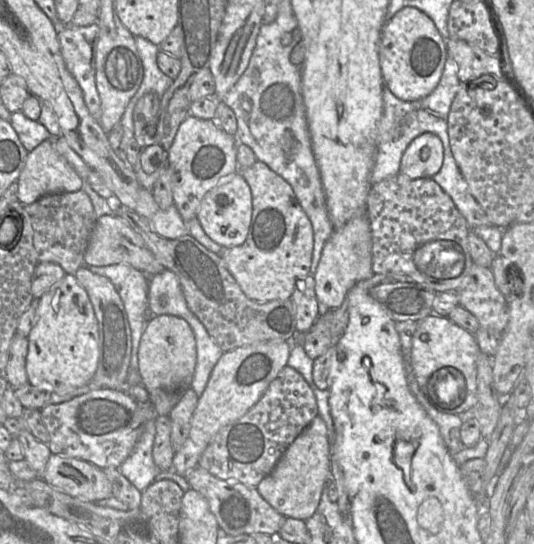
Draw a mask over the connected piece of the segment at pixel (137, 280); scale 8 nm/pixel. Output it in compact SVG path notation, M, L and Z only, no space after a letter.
M83 264L92 273L108 278L117 290L127 313L131 329L132 351L138 357L140 340L145 329L145 313L148 309L149 280L146 274L129 264L114 264L109 266L88 266Z

